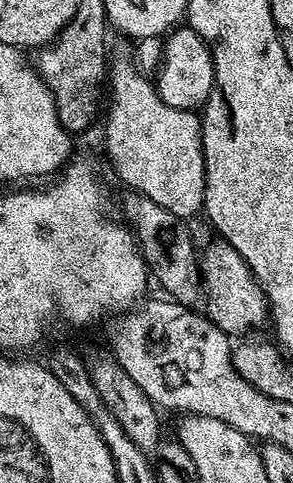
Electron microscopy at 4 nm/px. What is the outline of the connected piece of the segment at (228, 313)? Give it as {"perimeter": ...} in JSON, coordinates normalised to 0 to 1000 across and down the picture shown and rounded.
{"perimeter":[[[747,505],[717,513],[706,536],[703,530],[696,536],[689,588],[703,600],[703,652],[727,673],[799,698],[805,689],[833,689],[904,671],[918,658],[918,636],[908,613],[846,557],[843,545],[782,505]]]}

